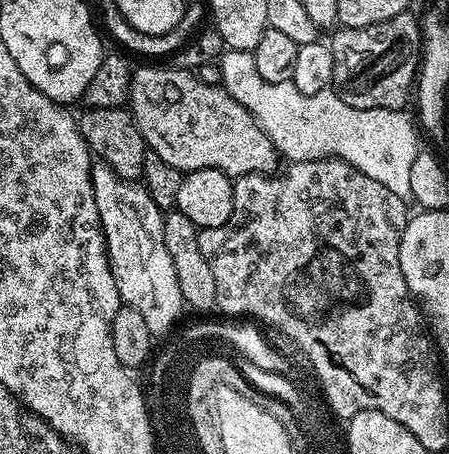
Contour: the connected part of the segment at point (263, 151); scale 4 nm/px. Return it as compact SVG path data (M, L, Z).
M136 66L132 70L130 109L132 119L138 124L138 132L144 137L144 145L181 172L214 168L235 180L244 174L262 174L277 169L278 155L274 144L260 130L254 116L250 116L234 96L227 94L223 86L202 84L193 71L191 74L172 66Z

